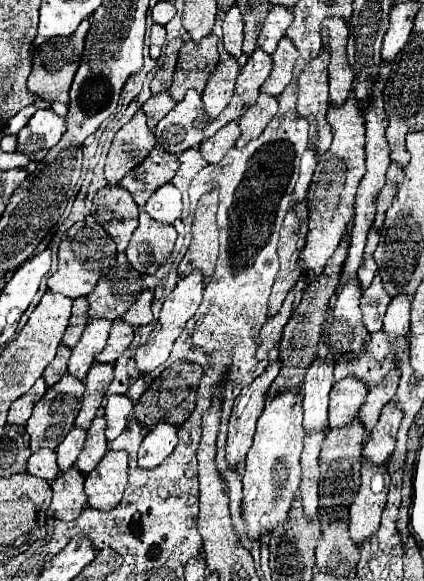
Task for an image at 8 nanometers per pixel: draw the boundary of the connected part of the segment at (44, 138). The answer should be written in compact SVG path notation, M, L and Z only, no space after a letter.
M39 109L29 123L19 131L17 153L29 155L31 161L41 161L49 149L59 143L65 133L65 117L53 113L53 109Z

